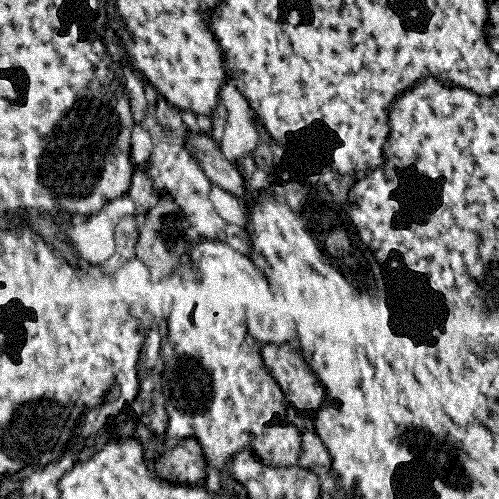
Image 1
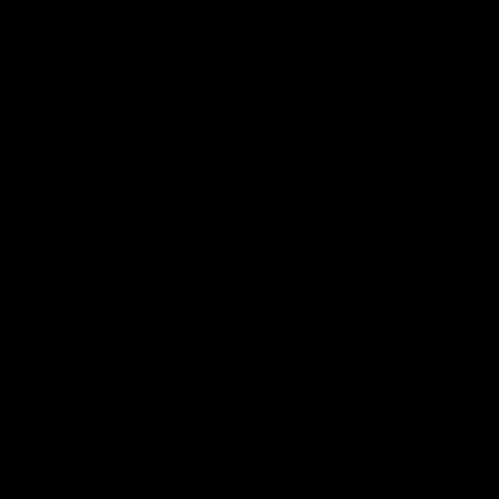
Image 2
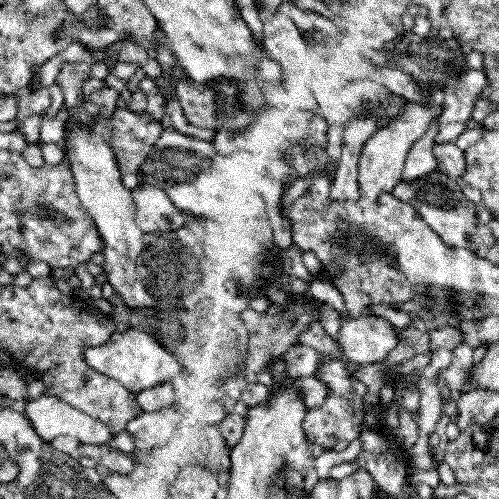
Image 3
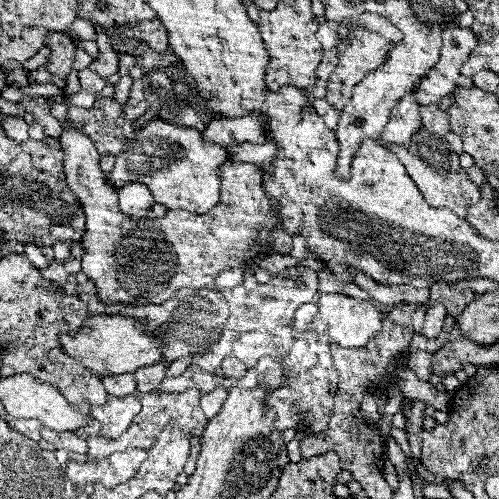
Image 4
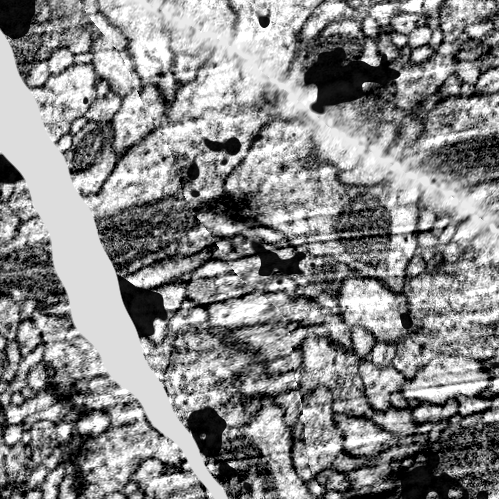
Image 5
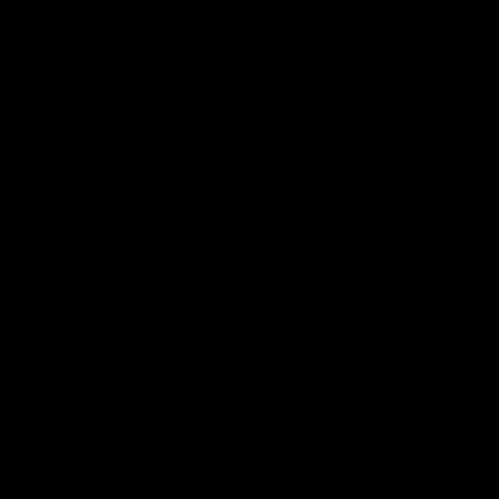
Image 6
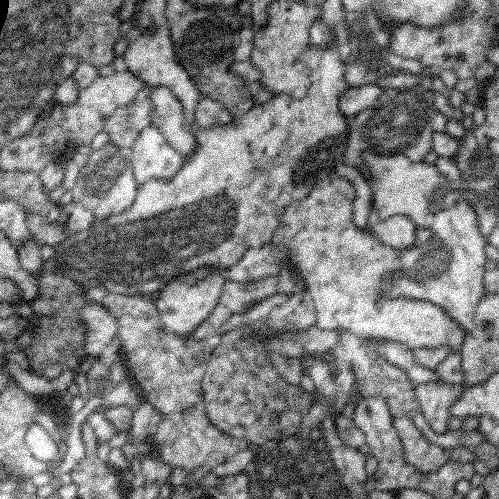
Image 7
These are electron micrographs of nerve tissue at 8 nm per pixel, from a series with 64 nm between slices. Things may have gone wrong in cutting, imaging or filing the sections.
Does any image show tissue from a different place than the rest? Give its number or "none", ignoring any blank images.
1

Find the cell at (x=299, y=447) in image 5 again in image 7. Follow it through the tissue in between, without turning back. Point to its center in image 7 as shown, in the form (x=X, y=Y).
(x=348, y=431)

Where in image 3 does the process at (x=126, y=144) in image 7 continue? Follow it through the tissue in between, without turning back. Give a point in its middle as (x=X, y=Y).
(x=451, y=161)

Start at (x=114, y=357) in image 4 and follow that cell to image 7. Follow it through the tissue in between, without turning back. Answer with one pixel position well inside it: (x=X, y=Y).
(x=418, y=324)

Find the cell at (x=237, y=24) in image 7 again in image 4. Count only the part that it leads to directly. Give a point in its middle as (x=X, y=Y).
(x=361, y=52)

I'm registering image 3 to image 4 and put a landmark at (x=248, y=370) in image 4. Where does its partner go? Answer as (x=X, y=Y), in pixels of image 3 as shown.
(x=268, y=395)

